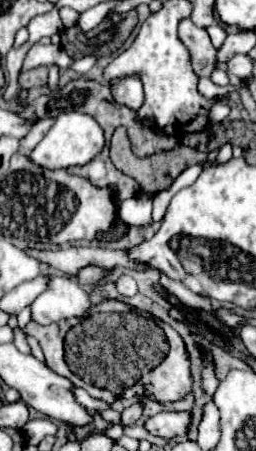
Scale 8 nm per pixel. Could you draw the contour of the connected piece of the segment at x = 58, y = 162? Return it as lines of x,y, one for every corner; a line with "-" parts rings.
63,112
55,118
55,126
47,132
47,136
33,148
31,160
41,164
43,168
69,168
69,166
85,166
105,148
103,128
89,116
81,112

